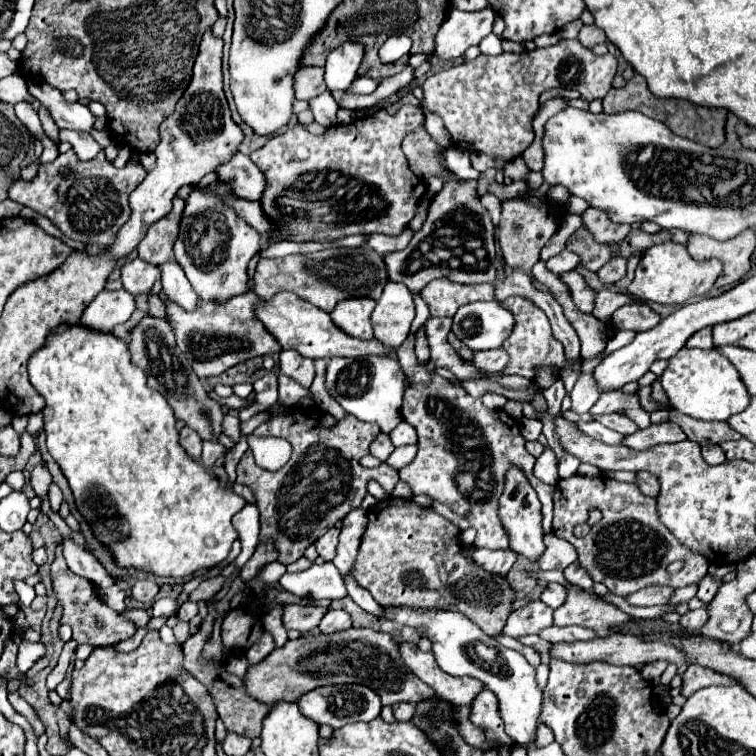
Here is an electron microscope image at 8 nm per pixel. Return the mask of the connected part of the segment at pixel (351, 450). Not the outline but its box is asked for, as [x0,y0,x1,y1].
[237,406,399,564]

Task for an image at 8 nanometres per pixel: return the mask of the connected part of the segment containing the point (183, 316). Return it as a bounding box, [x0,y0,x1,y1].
[165,292,281,378]

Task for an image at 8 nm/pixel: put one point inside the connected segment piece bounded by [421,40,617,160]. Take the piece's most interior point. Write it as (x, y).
(487, 104)

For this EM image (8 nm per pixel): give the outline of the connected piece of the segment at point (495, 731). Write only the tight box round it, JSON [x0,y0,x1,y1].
[471,690,511,746]

